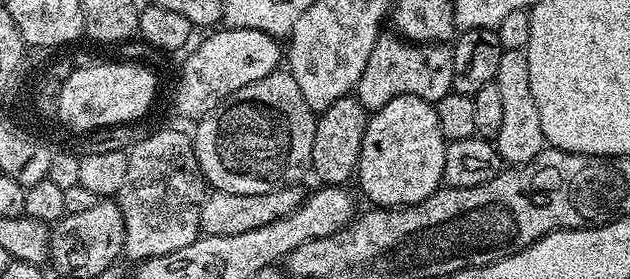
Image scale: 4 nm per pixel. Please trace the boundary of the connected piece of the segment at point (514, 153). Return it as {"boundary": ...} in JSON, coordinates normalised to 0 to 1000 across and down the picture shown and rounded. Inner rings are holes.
{"boundary":[[[835,179],[800,183],[795,233],[789,233],[786,294],[795,330],[797,430],[795,462],[784,498],[786,530],[800,588],[822,591],[846,577],[865,538],[865,502],[859,462],[859,416],[852,409],[852,362],[840,319],[840,219]]]}

